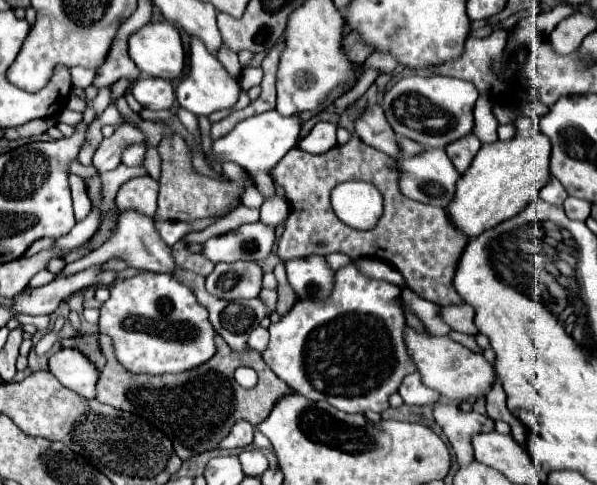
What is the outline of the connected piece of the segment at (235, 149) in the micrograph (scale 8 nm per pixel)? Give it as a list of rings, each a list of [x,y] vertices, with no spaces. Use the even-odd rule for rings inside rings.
[[[275,109],[259,113],[259,115],[253,115],[253,117],[245,119],[245,121],[241,121],[241,123],[237,123],[235,129],[229,135],[213,141],[213,155],[209,155],[209,159],[213,163],[233,161],[239,167],[243,167],[251,177],[255,177],[255,185],[263,193],[263,199],[269,201],[269,199],[275,197],[275,185],[269,179],[267,171],[271,167],[275,167],[285,157],[285,153],[297,145],[301,127],[303,127],[303,121],[301,121],[299,115],[283,117]]]

